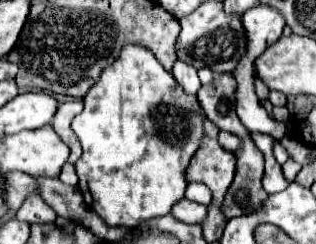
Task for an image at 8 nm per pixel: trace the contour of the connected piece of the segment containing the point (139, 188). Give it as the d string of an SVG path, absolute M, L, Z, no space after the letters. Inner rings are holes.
M139 44L123 46L119 58L103 70L99 82L83 100L85 108L73 118L71 126L83 146L83 156L77 160L75 168L79 176L77 188L81 190L85 204L109 226L139 228L145 220L169 214L173 204L185 196L185 170L197 152L197 146L203 142L205 114L199 100L193 94L187 94L179 82L175 82L173 74L165 70L145 46Z

